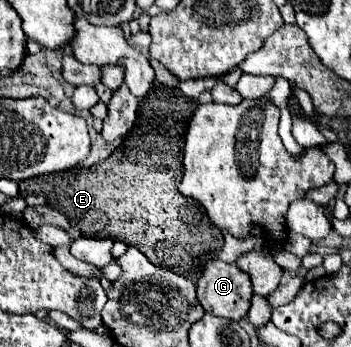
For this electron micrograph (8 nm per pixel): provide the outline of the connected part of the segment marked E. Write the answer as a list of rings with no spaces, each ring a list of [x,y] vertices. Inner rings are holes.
[[[156,85],[150,93],[140,101],[136,125],[122,139],[122,143],[112,151],[112,155],[88,169],[62,171],[54,175],[40,175],[20,183],[20,195],[44,195],[48,205],[54,205],[62,215],[68,217],[70,225],[76,227],[86,237],[112,237],[116,241],[124,241],[140,249],[154,265],[168,267],[182,275],[196,273],[196,261],[202,251],[220,251],[224,245],[222,233],[210,225],[204,209],[186,195],[180,195],[176,185],[182,179],[182,147],[184,135],[198,107],[196,99],[186,97],[178,87],[162,87]]]

